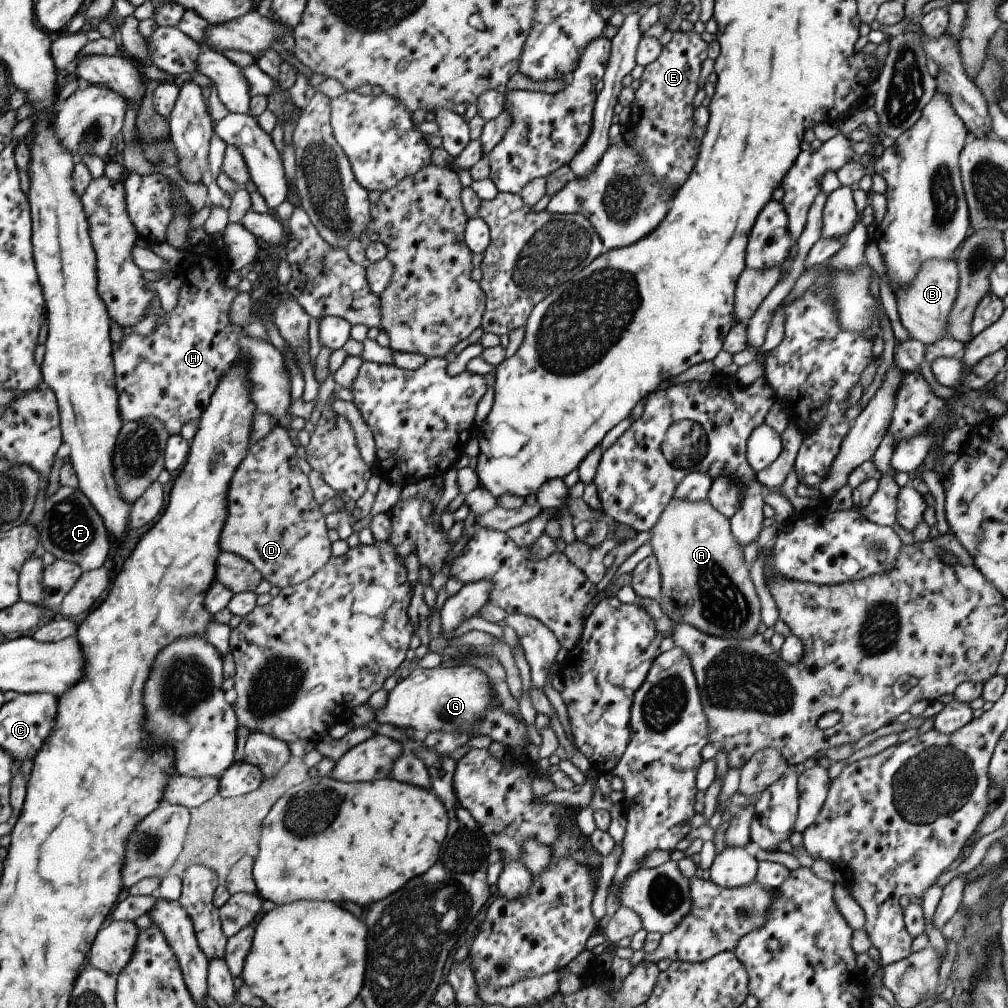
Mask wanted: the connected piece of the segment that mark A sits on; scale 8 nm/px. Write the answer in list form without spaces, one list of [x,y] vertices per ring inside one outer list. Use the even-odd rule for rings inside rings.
[[[671,498],[649,532],[651,538],[648,543],[661,576],[661,593],[657,602],[663,614],[677,623],[689,624],[699,632],[717,638],[743,640],[755,634],[761,621],[759,600],[749,577],[742,548],[731,536],[730,523],[725,516],[717,513],[706,499],[687,502]]]

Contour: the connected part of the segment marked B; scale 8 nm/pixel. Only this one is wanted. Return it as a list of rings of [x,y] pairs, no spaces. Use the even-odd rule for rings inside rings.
[[[929,260],[919,266],[919,272],[911,286],[892,290],[899,314],[899,322],[910,338],[928,345],[947,337],[947,316],[958,294],[959,282],[956,262],[952,260]]]

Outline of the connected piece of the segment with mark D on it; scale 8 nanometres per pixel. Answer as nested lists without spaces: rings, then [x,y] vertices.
[[[278,424],[261,442],[251,442],[245,458],[235,468],[227,484],[227,515],[219,532],[219,550],[235,554],[248,561],[271,586],[286,588],[307,580],[332,557],[327,526],[313,500],[308,476],[297,466],[296,444]]]

